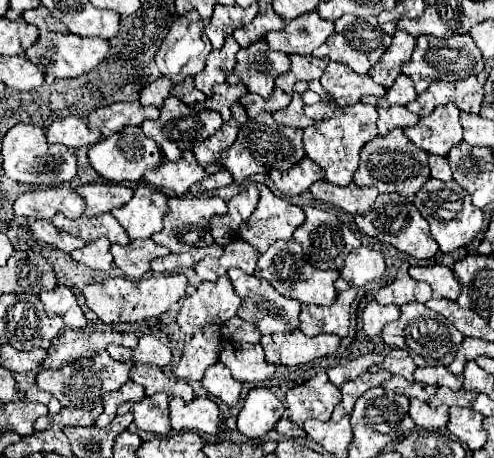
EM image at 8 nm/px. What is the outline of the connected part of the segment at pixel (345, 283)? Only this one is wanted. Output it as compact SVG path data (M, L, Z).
M358 247L354 253L346 257L344 269L340 271L340 279L336 281L338 291L346 291L350 287L362 287L366 283L378 281L384 275L384 257L378 251L368 247Z

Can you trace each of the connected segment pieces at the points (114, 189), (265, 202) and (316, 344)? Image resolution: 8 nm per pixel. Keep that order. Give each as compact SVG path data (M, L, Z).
M88 183L80 185L76 191L86 201L86 217L96 217L116 207L122 207L134 195L134 189L118 183Z
M258 183L260 201L256 211L240 225L240 239L250 243L258 253L264 253L278 239L290 241L292 233L304 223L304 211L298 205L274 195L264 183Z
M302 331L264 335L260 345L264 347L266 361L274 365L304 365L318 357L334 353L340 345L336 335L308 337Z

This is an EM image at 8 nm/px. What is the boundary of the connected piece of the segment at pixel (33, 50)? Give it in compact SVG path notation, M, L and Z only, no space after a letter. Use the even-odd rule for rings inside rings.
M60 33L40 35L38 41L26 51L28 59L34 65L40 65L46 73L52 73L56 79L70 79L70 77L78 77L92 71L102 61L102 57L106 57L106 53L108 53L108 41L104 39L98 39L98 37L88 39L80 35L60 35Z

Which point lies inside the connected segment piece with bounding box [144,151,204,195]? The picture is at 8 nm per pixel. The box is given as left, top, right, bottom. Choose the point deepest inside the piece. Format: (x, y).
(178, 177)

